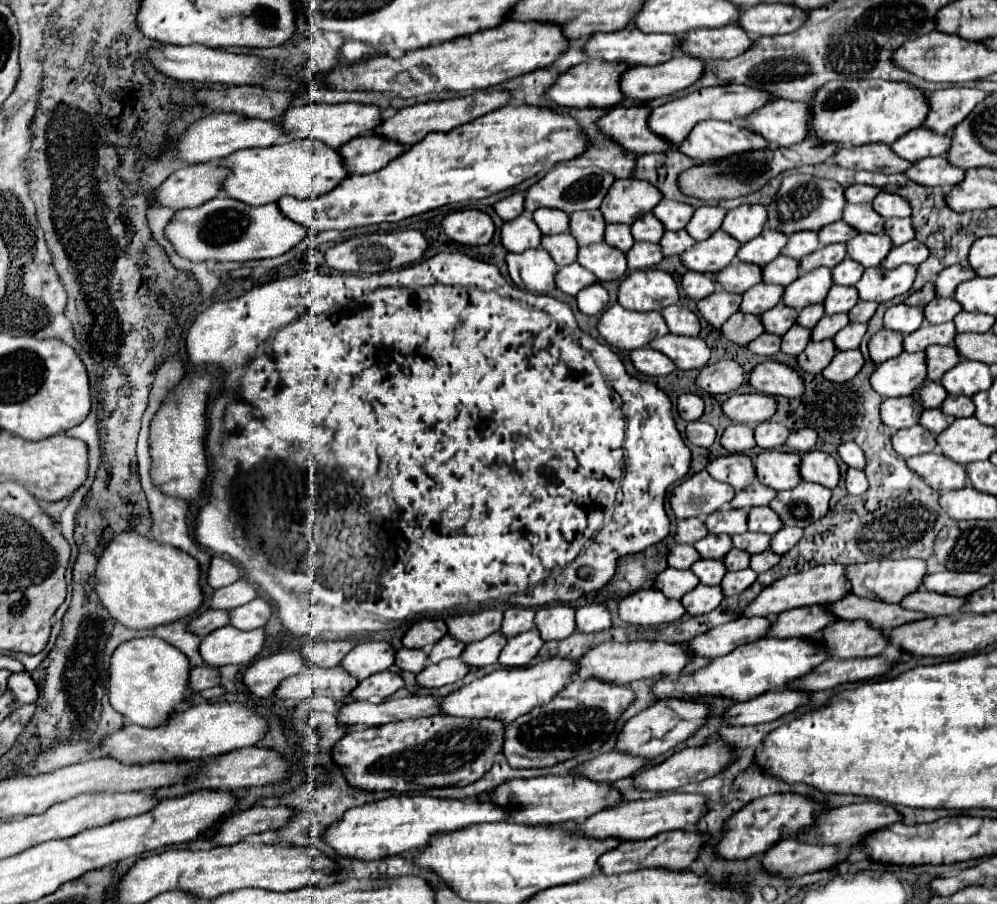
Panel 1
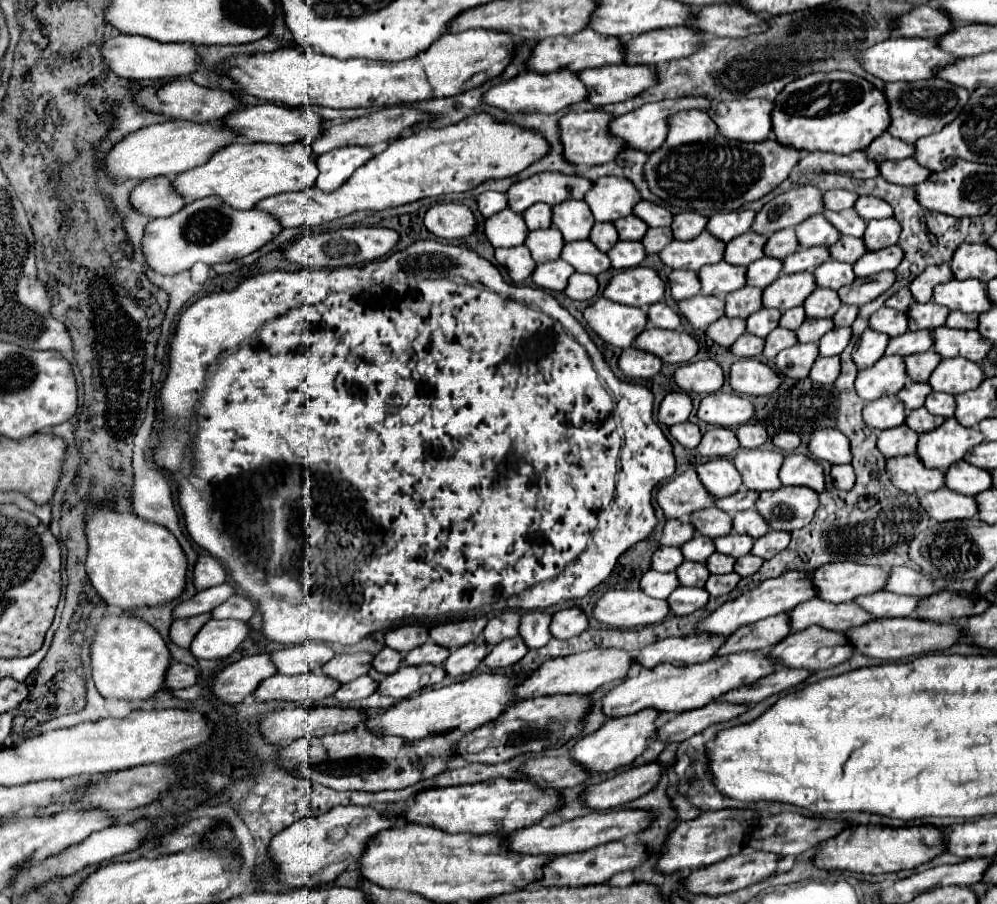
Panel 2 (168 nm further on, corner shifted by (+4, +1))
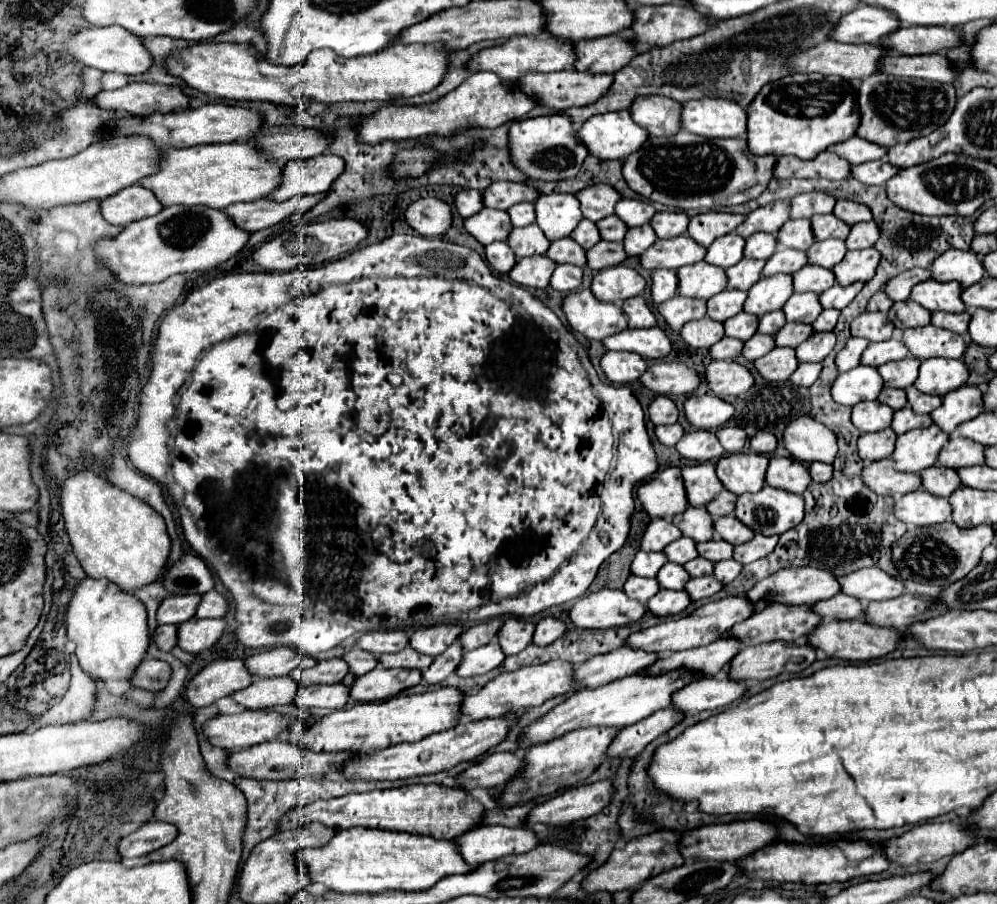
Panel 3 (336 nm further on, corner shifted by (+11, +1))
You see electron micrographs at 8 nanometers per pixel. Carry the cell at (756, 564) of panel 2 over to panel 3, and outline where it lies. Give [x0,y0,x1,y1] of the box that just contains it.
[714,559,742,585]

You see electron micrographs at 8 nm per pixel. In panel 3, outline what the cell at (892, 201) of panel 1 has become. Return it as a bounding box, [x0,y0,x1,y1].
[832,199,872,225]

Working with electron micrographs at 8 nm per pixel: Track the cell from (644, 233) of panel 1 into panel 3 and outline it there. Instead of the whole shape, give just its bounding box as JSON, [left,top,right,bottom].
[596,215,626,241]

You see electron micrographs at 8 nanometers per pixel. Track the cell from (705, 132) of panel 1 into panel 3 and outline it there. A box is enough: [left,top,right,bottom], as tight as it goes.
[630,95,682,137]

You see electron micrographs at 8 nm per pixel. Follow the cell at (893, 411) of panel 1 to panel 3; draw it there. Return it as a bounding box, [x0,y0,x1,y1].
[852,401,892,433]

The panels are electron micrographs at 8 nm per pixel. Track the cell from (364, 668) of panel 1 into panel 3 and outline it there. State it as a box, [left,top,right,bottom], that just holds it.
[290,659,348,687]

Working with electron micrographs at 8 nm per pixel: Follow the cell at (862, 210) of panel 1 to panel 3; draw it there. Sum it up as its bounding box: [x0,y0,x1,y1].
[810,215,850,241]

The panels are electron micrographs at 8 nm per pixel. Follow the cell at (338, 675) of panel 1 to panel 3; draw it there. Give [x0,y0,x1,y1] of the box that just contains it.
[230,677,298,709]

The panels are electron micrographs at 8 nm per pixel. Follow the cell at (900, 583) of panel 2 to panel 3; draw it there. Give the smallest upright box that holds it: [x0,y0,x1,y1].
[838,569,904,603]

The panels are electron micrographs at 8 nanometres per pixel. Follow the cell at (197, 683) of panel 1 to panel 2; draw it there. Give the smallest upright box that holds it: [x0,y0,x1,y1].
[165,661,197,689]

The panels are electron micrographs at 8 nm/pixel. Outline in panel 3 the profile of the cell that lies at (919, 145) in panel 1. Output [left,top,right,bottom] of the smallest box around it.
[830,137,886,165]

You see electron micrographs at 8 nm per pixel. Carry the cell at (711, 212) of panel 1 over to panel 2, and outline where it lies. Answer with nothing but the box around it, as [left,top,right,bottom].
[673,211,707,241]

